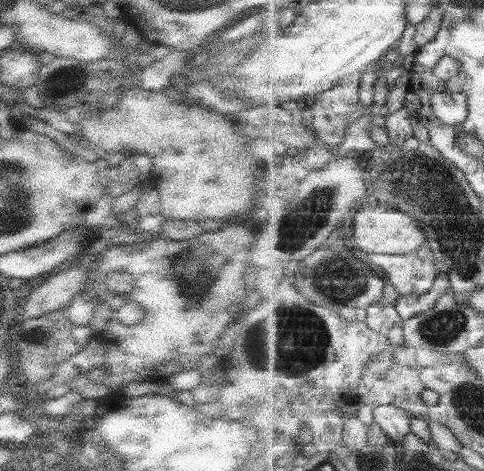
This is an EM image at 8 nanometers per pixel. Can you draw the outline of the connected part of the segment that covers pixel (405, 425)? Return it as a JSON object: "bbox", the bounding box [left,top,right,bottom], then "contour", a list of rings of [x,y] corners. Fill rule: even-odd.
{"bbox":[373,405,411,441],"contour":[[[380,405],[373,411],[374,421],[387,439],[402,441],[411,432],[411,415],[395,405]]]}

